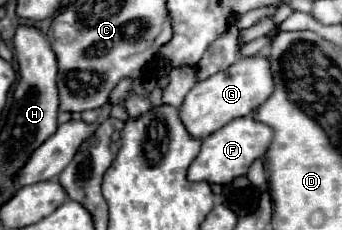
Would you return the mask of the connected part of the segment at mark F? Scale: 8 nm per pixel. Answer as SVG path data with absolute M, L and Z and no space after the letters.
M253 117L233 119L231 123L227 123L225 127L217 129L215 133L211 133L209 137L203 139L201 153L191 163L187 179L189 181L207 181L207 183L227 185L235 177L245 175L247 169L249 169L249 165L255 159L259 159L259 157L263 157L267 153L267 147L271 145L271 139L273 139L273 131L265 123L259 123Z

